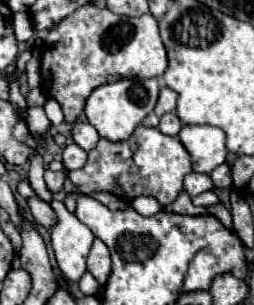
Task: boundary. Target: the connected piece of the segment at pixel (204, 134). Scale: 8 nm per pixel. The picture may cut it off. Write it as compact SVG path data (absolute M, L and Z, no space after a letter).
M182 126L180 142L192 156L194 172L210 174L226 160L226 136L216 126Z

